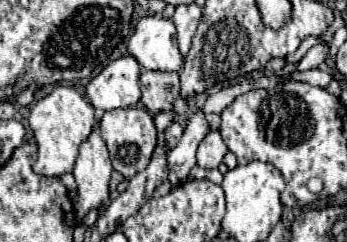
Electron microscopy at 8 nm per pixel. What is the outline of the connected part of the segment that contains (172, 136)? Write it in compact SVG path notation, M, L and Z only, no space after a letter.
M172 122L172 124L164 130L164 140L166 140L166 146L168 146L168 148L174 148L174 146L180 142L182 132L184 132L184 128L182 128L178 122Z

